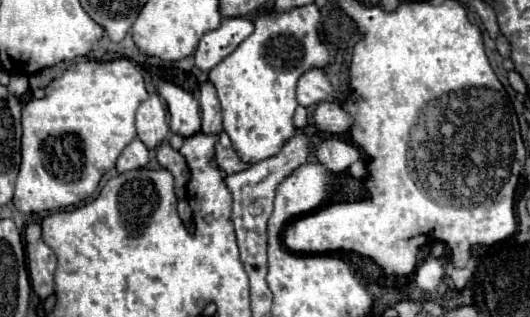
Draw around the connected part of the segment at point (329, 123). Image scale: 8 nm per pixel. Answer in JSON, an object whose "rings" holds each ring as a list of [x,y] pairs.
{"rings":[[[330,101],[318,103],[312,119],[314,119],[316,129],[332,133],[332,135],[346,135],[354,125],[352,115],[344,111],[340,103],[330,103]]]}

